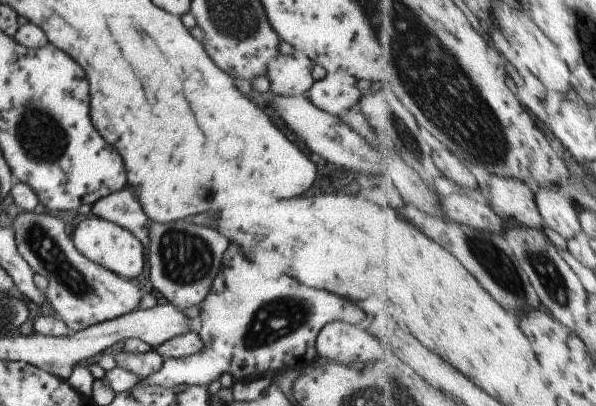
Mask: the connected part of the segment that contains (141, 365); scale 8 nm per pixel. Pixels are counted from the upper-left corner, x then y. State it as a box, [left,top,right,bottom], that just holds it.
[113,346,164,379]

